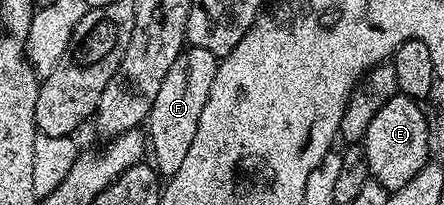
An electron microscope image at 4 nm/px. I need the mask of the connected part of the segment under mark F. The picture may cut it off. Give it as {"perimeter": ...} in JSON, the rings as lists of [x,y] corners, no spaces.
{"perimeter":[[[188,45],[177,56],[161,84],[153,108],[147,121],[149,148],[154,156],[153,164],[162,177],[168,178],[181,168],[193,136],[197,132],[197,123],[201,120],[201,111],[205,109],[205,100],[209,100],[209,88],[213,88],[213,76],[217,76],[220,59],[206,48]]]}

